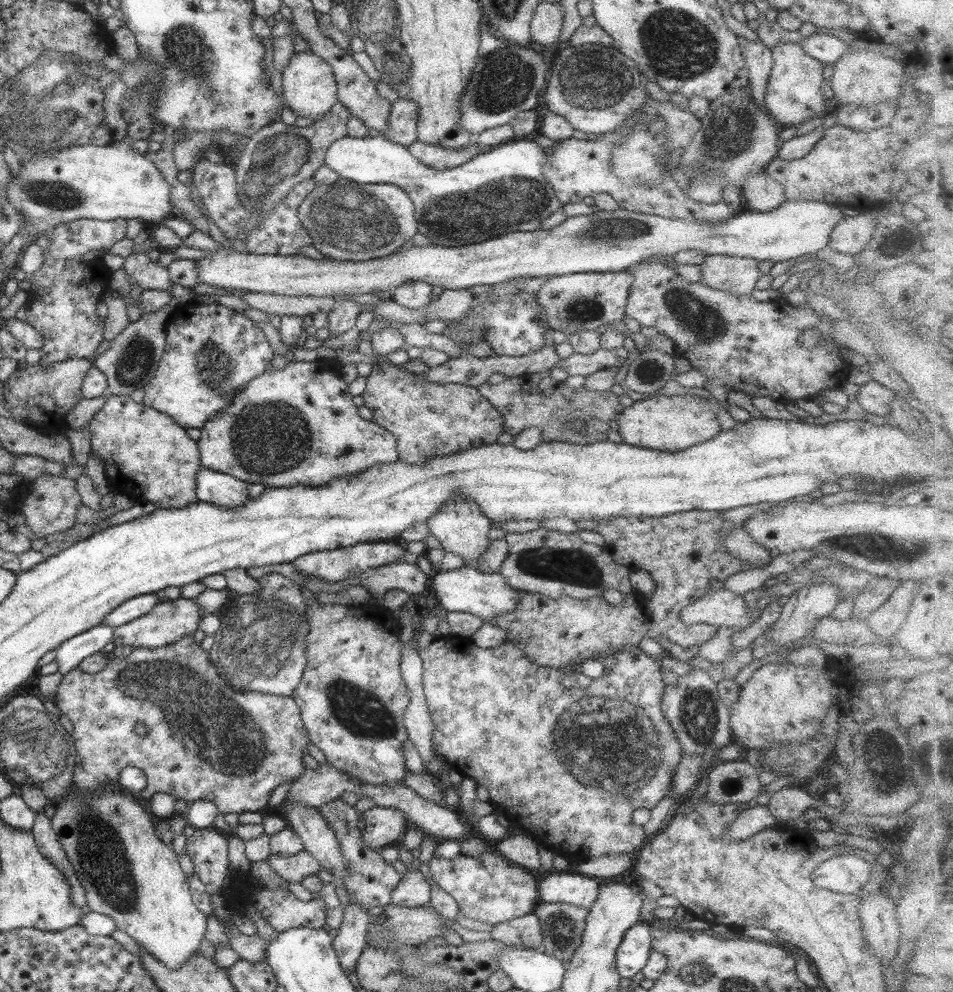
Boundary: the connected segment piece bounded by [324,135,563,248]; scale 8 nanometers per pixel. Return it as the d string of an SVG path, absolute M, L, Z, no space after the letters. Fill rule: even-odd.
M349 135L342 137L330 143L330 147L326 149L326 154L324 157L324 165L334 170L334 172L336 172L336 174L338 174L338 176L342 179L348 179L357 184L394 184L402 188L402 190L406 192L406 194L410 197L410 200L414 203L416 223L418 223L418 232L420 232L420 234L424 234L424 236L426 236L426 238L428 238L431 242L430 244L450 248L481 243L490 239L498 238L499 236L504 236L505 234L511 232L536 231L540 228L540 224L544 218L548 218L551 214L554 214L554 212L560 211L563 208L563 204L560 203L554 189L552 188L552 185L546 180L544 173L542 173L542 164L544 164L544 162L546 162L546 149L540 147L536 141L522 139L519 141L515 140L513 143L504 143L499 148L493 149L486 153L480 153L472 160L466 162L466 164L462 164L456 168L440 171L438 169L428 168L426 164L422 164L416 156L412 156L412 154L410 154L407 146L396 144L394 140L388 140L388 138L384 138L382 135L364 138L354 138Z

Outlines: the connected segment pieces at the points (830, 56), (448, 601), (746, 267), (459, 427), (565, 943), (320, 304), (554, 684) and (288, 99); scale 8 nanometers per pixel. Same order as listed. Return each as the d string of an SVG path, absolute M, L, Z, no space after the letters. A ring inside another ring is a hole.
M828 31L803 38L800 42L802 49L812 58L823 65L834 65L842 56L849 52L850 46L842 42Z
M475 566L432 574L432 588L442 608L448 612L462 612L479 616L484 621L515 610L522 591L512 588L499 572L480 572Z
M706 255L700 266L699 283L737 295L750 294L758 278L763 276L758 269L758 261L750 257Z
M388 360L374 363L361 396L365 407L373 414L373 421L396 437L399 460L405 464L426 464L435 457L449 456L468 448L496 443L504 433L503 416L476 387L469 384L426 382L422 380L422 374L412 373Z
M539 902L533 914L542 925L544 943L538 952L569 962L582 942L588 912L571 904Z
M246 292L241 298L250 304L251 309L279 316L315 315L320 310L332 310L336 304L334 297L284 296L274 293Z
M451 634L435 638L428 647L419 651L419 655L422 657L423 662L422 687L424 687L426 707L432 714L430 717L432 717L432 722L434 723L432 740L434 752L440 754L450 768L457 770L463 777L474 779L477 782L477 786L484 786L489 792L488 801L494 806L495 810L502 811L507 815L514 828L529 834L539 846L545 846L556 857L565 857L566 860L575 866L581 862L586 862L588 859L604 855L635 854L640 849L647 835L642 825L634 824L632 813L634 810L642 807L652 810L668 794L668 791L673 786L673 778L677 766L684 756L676 732L674 732L661 710L665 682L663 681L663 674L660 672L660 665L657 660L644 653L639 646L622 646L614 654L602 654L590 658L604 663L602 676L593 679L583 675L580 671L581 664L585 660L574 660L574 662L570 662L570 664L560 668L544 667L536 664L534 660L530 660L530 656L526 656L522 652L522 648L518 648L516 644L504 642L500 646L483 649L477 647L468 638ZM568 674L576 680L572 687L564 687L560 683L560 680L564 676L568 676Z
M310 52L294 54L282 72L283 96L288 109L296 116L321 120L338 100L338 86L334 70L321 57Z

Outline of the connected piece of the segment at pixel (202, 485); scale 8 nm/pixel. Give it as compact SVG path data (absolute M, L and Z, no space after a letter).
M206 468L198 472L196 495L199 502L226 509L242 507L251 500L248 483Z

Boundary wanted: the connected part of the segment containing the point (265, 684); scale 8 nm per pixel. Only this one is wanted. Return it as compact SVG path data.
M267 573L257 578L260 587L253 594L233 594L228 603L218 611L220 627L215 632L215 643L208 651L210 661L218 674L228 682L234 692L258 691L280 696L291 696L306 670L306 636L310 632L308 625L306 590L294 580L280 573Z

